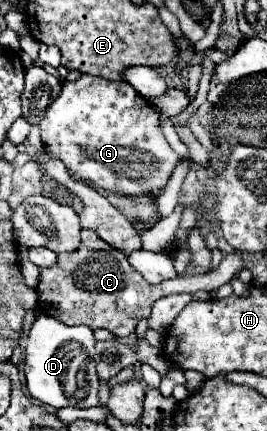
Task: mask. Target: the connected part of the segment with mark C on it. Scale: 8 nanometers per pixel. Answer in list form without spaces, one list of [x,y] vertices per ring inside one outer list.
[[[62,253],[58,263],[50,269],[40,269],[38,301],[40,311],[66,323],[66,325],[88,325],[90,329],[102,327],[116,337],[132,335],[138,321],[150,315],[150,307],[156,299],[172,293],[196,293],[214,291],[224,283],[230,283],[232,275],[242,269],[242,259],[238,253],[230,253],[222,259],[220,267],[192,277],[176,277],[166,283],[150,285],[130,263],[118,253]]]

